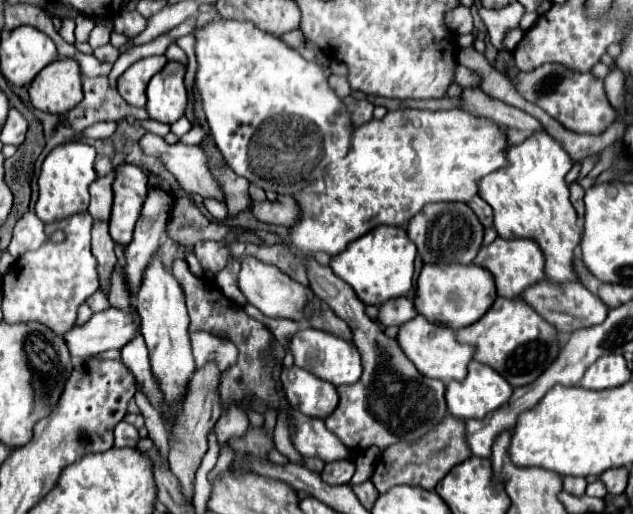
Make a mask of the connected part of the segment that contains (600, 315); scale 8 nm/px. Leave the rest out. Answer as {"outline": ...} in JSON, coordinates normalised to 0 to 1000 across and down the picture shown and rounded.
{"outline":[[[858,545],[852,553],[836,556],[829,572],[820,580],[829,580],[858,619],[864,619],[874,634],[880,634],[883,646],[902,650],[905,642],[915,642],[918,634],[934,634],[934,630],[949,630],[959,619],[959,591],[937,568],[930,568],[918,549],[893,549],[893,553],[877,553],[870,545]]]}

